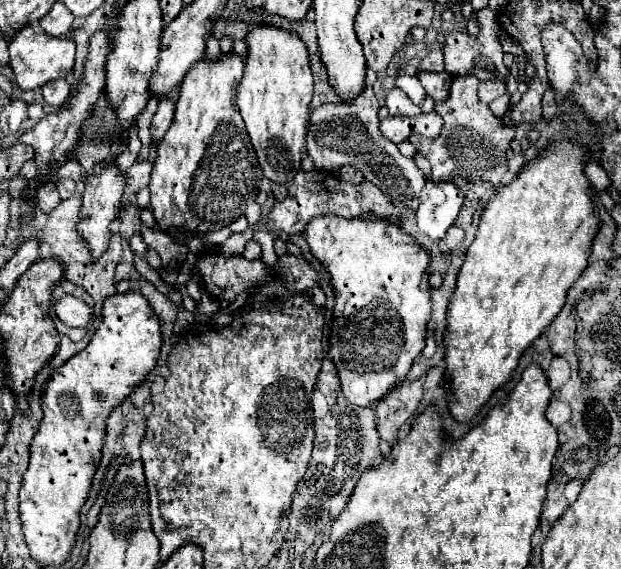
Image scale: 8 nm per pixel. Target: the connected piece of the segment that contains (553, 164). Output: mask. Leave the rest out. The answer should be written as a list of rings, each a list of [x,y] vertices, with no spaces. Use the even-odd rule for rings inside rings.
[[[557,141],[557,143],[549,145],[545,151],[541,151],[537,159],[533,159],[529,165],[525,165],[523,171],[513,179],[513,183],[507,185],[507,187],[503,187],[487,203],[487,207],[483,209],[481,223],[477,227],[477,235],[475,235],[473,243],[469,245],[469,249],[465,253],[465,263],[461,267],[459,275],[457,275],[457,285],[455,285],[455,291],[453,291],[451,299],[449,299],[449,307],[447,307],[447,329],[445,329],[445,337],[443,337],[443,345],[447,349],[445,351],[445,381],[449,383],[449,391],[447,391],[449,393],[447,395],[447,401],[451,403],[449,405],[449,413],[459,423],[471,421],[479,413],[479,409],[489,401],[489,397],[493,395],[493,391],[497,391],[501,385],[505,385],[511,379],[511,373],[519,365],[519,359],[525,353],[525,349],[553,323],[553,319],[557,317],[557,313],[565,305],[565,295],[567,295],[569,287],[577,281],[577,277],[581,275],[581,271],[587,267],[589,247],[591,247],[591,241],[593,241],[593,237],[597,235],[597,229],[599,229],[599,215],[597,215],[597,209],[593,205],[593,189],[591,189],[591,183],[587,181],[587,177],[583,173],[585,159],[587,159],[585,149],[581,149],[579,145],[569,143],[569,141]]]

